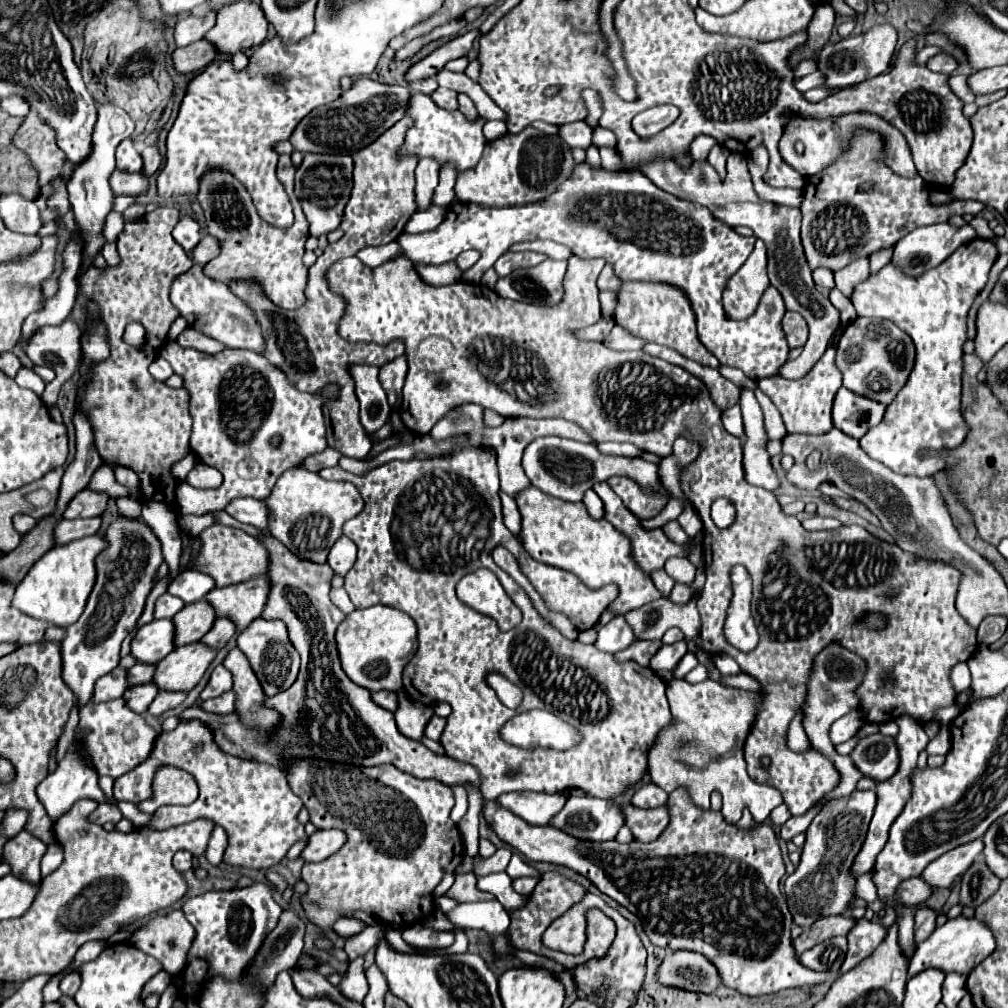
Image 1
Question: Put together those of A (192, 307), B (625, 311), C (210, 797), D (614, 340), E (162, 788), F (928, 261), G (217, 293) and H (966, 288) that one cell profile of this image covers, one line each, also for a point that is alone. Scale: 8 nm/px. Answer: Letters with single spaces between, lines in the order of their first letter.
A G
B
C
D
E
F
H

